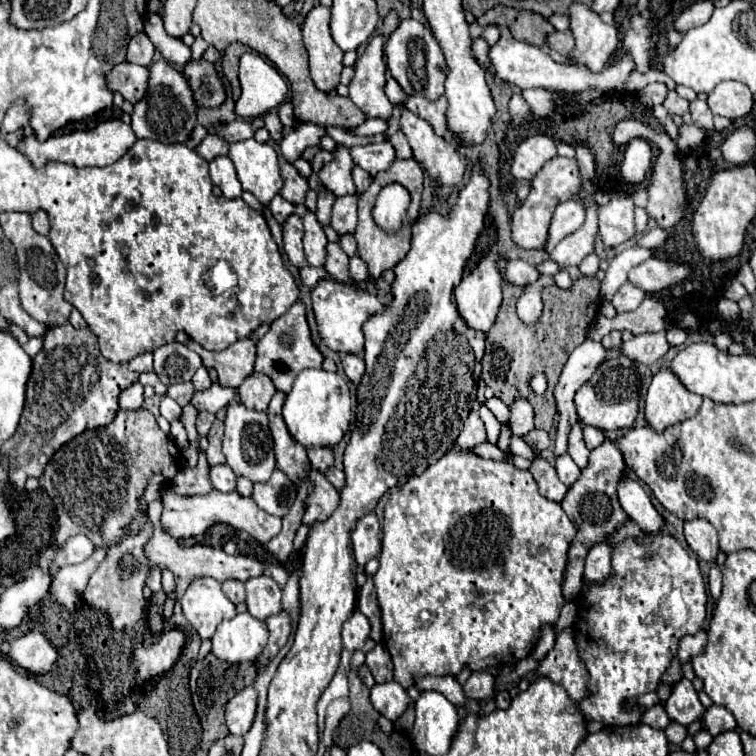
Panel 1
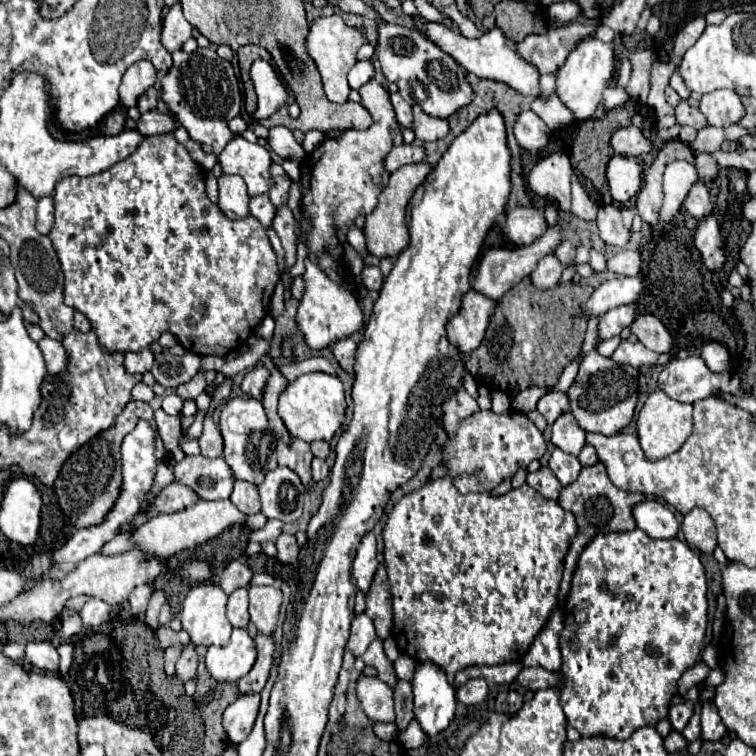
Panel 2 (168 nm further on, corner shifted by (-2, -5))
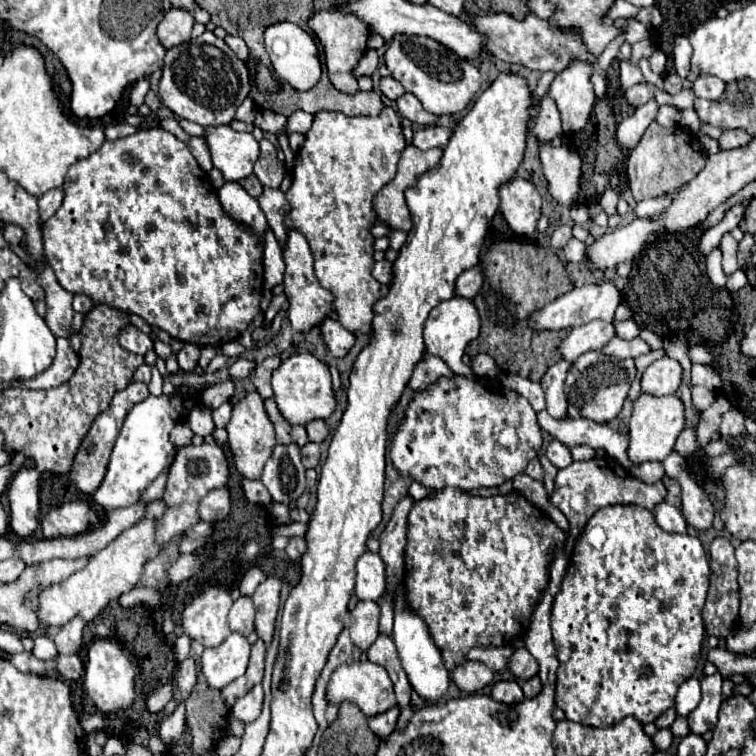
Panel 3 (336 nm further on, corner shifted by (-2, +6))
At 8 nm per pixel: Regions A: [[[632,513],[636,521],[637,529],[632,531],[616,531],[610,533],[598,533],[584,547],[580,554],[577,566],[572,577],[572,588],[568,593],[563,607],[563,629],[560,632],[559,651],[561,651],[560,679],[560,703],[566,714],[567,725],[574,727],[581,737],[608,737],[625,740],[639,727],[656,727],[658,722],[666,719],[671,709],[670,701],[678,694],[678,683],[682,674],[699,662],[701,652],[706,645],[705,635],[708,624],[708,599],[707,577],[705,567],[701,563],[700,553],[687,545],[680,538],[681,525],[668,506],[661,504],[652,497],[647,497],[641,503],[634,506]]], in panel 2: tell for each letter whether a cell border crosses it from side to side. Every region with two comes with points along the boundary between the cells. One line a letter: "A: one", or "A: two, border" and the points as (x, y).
A: two, border (637, 528), (641, 528), (653, 538), (678, 537)

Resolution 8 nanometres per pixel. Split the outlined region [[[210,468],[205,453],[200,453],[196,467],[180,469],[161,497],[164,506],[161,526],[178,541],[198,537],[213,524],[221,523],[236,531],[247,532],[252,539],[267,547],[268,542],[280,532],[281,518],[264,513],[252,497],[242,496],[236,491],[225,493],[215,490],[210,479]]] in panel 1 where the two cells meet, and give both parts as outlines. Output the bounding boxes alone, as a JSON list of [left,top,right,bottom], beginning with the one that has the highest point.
[[169,453,214,497],[161,487,281,547]]

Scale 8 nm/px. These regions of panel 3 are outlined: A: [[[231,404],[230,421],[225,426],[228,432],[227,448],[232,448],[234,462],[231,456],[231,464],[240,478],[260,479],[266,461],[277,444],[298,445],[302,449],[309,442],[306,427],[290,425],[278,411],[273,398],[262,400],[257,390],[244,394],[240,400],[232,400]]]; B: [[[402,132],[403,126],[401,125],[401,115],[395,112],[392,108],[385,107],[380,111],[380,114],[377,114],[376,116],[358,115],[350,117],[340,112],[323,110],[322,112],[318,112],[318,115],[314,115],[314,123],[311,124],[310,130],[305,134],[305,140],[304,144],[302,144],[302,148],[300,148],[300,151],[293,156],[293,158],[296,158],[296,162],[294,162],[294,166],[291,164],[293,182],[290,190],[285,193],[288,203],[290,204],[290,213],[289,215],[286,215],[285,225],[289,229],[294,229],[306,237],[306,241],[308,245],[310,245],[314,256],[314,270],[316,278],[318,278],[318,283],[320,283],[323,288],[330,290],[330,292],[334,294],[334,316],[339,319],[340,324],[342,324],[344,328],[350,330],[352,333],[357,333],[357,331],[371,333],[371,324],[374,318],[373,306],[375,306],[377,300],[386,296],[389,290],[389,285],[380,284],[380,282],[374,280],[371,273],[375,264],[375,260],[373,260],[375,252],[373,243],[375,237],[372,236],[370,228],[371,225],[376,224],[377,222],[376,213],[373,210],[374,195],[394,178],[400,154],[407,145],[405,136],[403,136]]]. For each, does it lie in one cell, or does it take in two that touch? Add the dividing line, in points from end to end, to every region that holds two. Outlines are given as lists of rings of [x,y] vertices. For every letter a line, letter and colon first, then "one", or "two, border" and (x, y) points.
A: two, border (265, 400), (263, 406), (266, 415), (273, 425), (277, 443)
B: one

